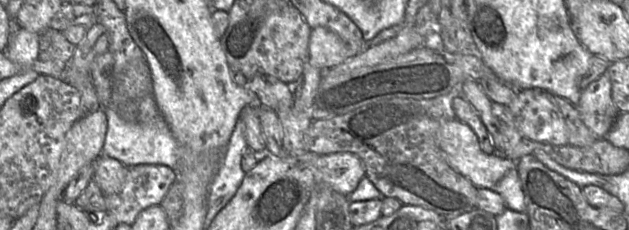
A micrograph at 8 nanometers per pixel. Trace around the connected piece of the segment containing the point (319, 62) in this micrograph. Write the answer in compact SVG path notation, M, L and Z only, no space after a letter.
M327 28L311 29L307 61L320 70L338 65L355 57L360 52L360 47L350 47Z

